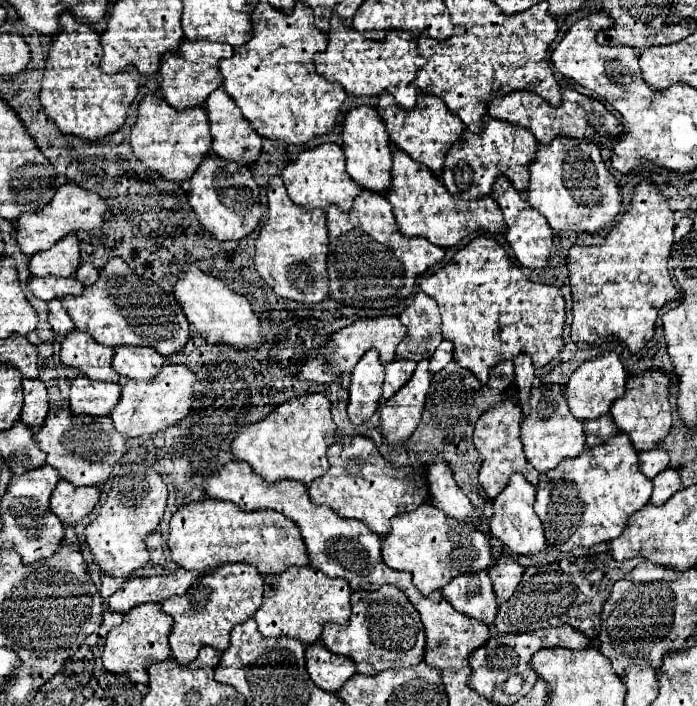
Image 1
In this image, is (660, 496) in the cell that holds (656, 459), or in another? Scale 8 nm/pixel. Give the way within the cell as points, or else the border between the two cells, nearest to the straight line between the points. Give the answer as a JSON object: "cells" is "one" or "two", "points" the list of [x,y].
{"cells":"two","points":[[652,481],[653,479],[655,479],[657,475],[660,475],[660,472],[663,472],[668,467]]}

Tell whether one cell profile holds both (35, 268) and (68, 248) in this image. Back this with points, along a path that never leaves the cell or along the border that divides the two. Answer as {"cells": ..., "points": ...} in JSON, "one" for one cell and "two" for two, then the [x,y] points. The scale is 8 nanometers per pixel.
{"cells":"one","points":[[56,250]]}

